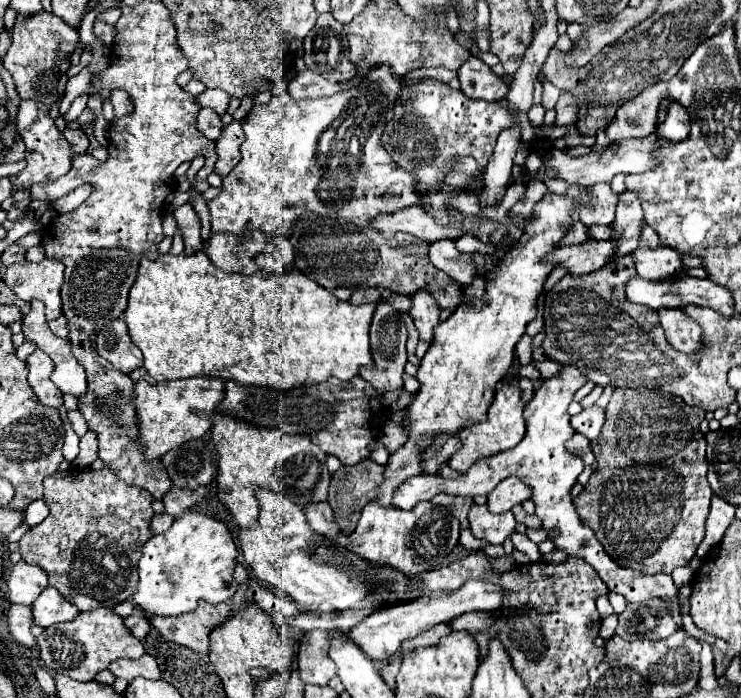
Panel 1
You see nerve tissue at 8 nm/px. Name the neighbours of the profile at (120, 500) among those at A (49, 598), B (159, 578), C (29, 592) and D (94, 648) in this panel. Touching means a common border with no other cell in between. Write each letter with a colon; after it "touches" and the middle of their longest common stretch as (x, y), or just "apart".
A: touches (65, 597)
B: touches (137, 566)
C: touches (40, 567)
D: touches (96, 608)

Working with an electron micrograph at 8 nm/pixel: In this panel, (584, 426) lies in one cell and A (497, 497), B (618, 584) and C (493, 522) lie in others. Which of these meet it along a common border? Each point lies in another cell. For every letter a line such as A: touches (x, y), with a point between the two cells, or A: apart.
A: apart
B: touches (571, 424)
C: apart

